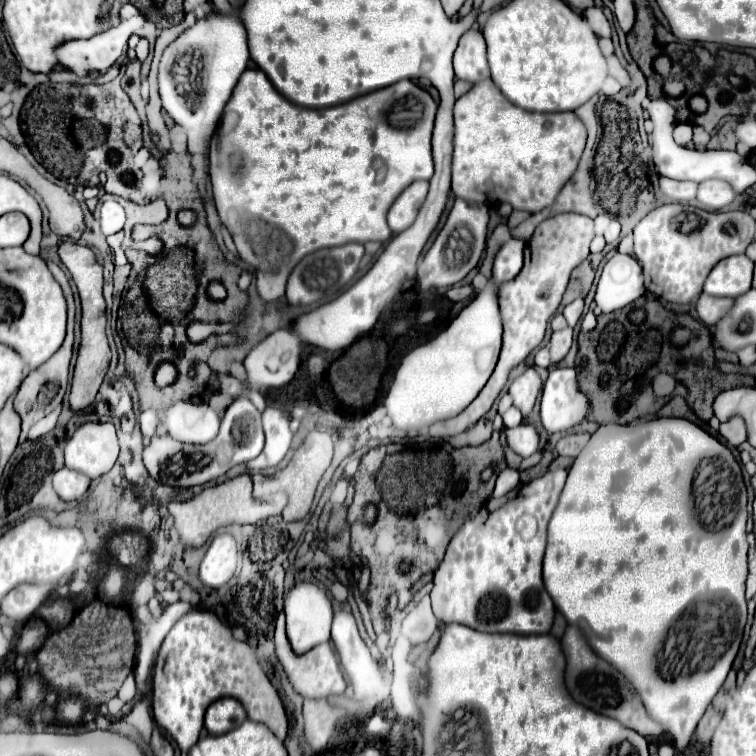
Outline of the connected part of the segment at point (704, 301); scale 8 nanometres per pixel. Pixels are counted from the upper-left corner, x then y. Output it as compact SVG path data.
M702 294L696 300L696 314L706 326L714 326L730 308L734 300L732 298L714 298L708 294Z

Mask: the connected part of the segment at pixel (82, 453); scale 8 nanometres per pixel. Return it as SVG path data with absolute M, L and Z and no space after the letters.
M86 422L76 428L64 448L66 468L84 472L88 478L106 474L118 458L118 438L114 424Z

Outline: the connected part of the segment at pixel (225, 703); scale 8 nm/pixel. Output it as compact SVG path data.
M220 698L206 710L206 730L210 734L224 734L246 720L242 704L234 698Z

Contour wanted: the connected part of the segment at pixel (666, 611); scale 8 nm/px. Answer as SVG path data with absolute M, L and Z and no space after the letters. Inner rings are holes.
M684 418L648 420L640 426L636 426L636 430L630 434L620 432L618 424L600 426L592 434L592 438L584 446L584 450L578 454L578 458L574 460L574 464L568 472L568 480L566 480L566 486L562 490L560 502L558 502L558 506L550 518L550 524L548 524L548 546L546 546L546 556L544 556L544 586L554 600L554 606L562 612L562 616L568 620L568 624L574 624L574 626L580 626L582 630L586 630L586 640L588 640L590 648L602 660L612 664L620 674L624 674L624 678L634 686L636 694L644 702L644 708L648 708L648 700L656 700L656 696L660 696L660 700L664 700L664 692L668 692L668 684L680 684L680 680L684 680L680 676L680 678L668 682L668 680L660 678L660 674L656 670L656 654L662 648L670 626L684 614L684 610L690 604L694 604L700 596L706 596L706 594L708 596L710 594L744 596L744 582L746 582L746 574L748 574L748 566L746 566L746 554L748 554L746 510L744 508L738 510L738 516L734 518L734 522L728 528L724 528L722 532L708 532L708 540L704 540L704 536L700 536L700 532L696 532L696 528L692 528L692 520L696 520L694 510L692 510L694 508L692 484L688 484L688 476L680 476L680 472L692 472L692 468L696 468L696 462L692 460L692 456L696 456L696 460L718 456L718 458L726 458L728 466L738 466L736 458L732 456L732 452L726 446L722 446L708 432L704 432L702 428L698 428L696 424L692 424ZM738 546L744 546L744 554L738 554Z

